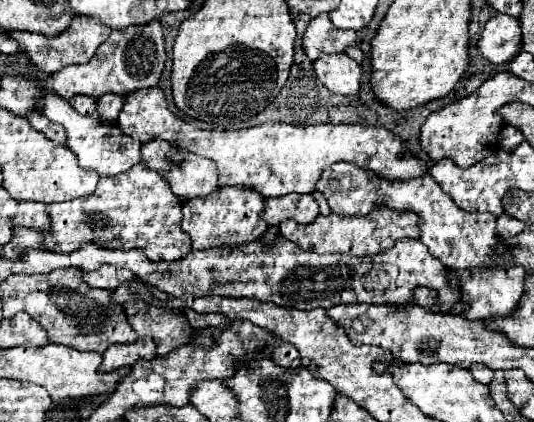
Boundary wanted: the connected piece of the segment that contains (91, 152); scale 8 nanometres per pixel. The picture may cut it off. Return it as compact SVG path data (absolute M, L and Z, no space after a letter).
M45 95L43 97L43 115L53 123L61 123L67 131L67 147L77 155L79 167L93 169L99 177L119 175L129 171L133 165L141 163L141 143L137 139L127 137L117 125L103 123L99 117L83 117L79 115L67 101L59 95Z

